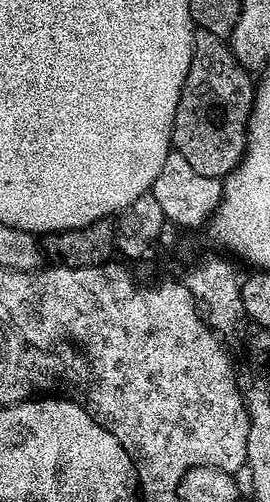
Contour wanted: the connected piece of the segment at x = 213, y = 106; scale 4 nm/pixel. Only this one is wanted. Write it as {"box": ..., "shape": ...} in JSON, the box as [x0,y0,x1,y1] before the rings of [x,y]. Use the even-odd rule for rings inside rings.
{"box":[171,29,254,180],"shape":[[[196,29],[195,49],[191,52],[189,72],[177,104],[175,126],[171,130],[174,153],[185,156],[193,172],[222,180],[243,159],[247,148],[247,116],[254,101],[253,78],[251,82],[250,77],[252,75],[235,59],[235,53],[224,39],[213,36],[213,32]]]}

